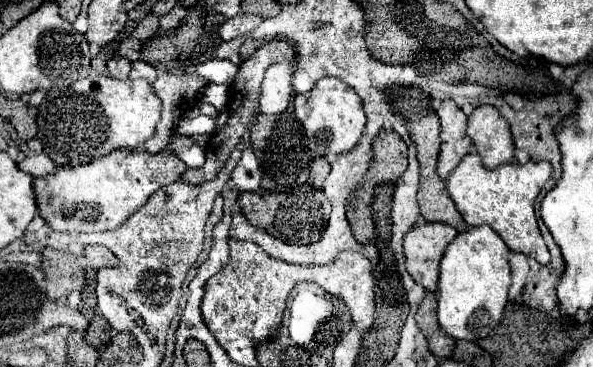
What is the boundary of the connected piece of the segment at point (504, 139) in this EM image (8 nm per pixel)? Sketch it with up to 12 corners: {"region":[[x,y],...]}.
{"region":[[491,105],[469,117],[471,137],[487,169],[515,159],[509,123]]}

